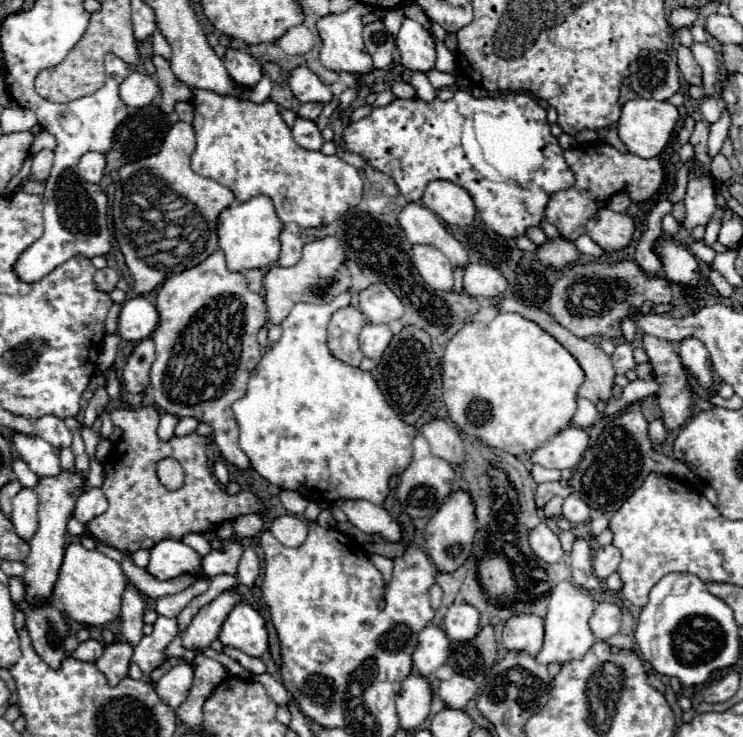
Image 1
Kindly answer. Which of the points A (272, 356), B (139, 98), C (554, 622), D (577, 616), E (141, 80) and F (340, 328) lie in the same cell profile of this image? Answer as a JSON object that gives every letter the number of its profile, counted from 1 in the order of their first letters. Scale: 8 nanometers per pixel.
{"A":1,"B":2,"C":3,"D":3,"E":2,"F":4}

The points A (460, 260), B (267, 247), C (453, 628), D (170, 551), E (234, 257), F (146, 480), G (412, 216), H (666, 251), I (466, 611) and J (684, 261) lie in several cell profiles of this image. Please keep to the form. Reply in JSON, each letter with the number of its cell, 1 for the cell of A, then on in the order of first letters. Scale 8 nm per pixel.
{"A":1,"B":2,"C":3,"D":4,"E":2,"F":5,"G":1,"H":6,"I":3,"J":6}

